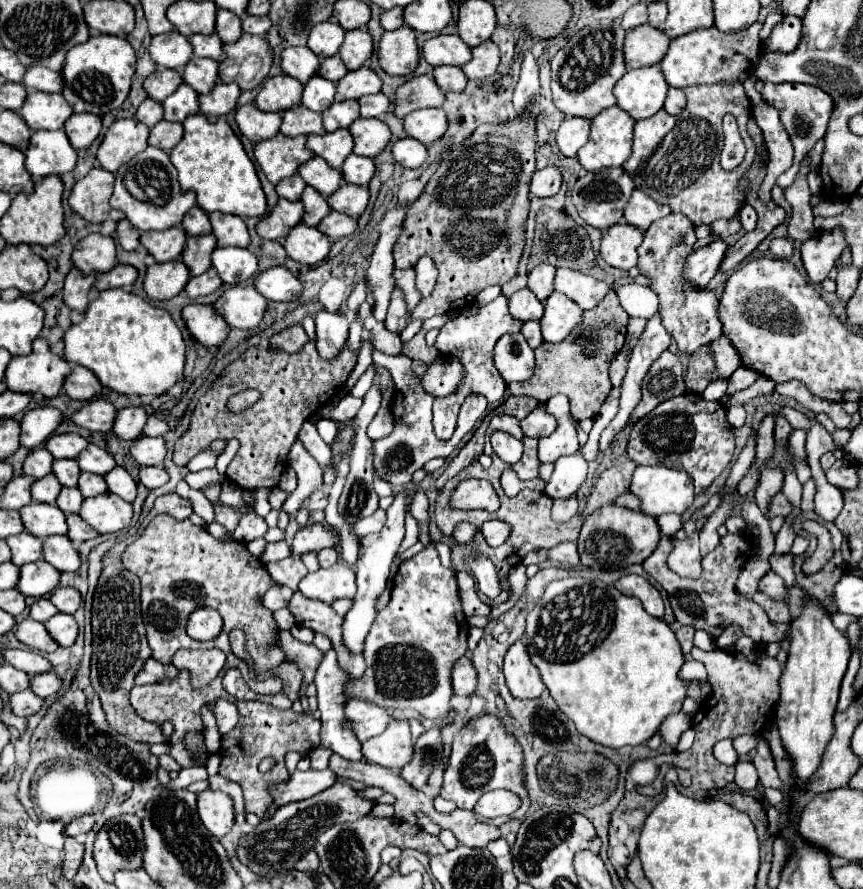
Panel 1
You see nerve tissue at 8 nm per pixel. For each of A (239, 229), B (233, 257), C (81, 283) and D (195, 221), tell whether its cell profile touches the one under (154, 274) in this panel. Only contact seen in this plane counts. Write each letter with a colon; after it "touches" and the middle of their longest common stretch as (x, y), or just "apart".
A: apart
B: apart
C: apart
D: apart

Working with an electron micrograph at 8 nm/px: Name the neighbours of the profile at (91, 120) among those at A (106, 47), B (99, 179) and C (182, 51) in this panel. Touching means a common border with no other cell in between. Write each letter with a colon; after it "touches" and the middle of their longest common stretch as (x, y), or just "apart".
A: touches (88, 112)
B: apart
C: apart

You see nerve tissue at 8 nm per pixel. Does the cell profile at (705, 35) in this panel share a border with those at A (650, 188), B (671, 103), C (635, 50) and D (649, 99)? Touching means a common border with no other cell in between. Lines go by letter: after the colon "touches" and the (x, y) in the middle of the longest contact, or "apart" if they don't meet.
A: touches (712, 83)
B: touches (676, 87)
C: touches (666, 52)
D: touches (664, 76)

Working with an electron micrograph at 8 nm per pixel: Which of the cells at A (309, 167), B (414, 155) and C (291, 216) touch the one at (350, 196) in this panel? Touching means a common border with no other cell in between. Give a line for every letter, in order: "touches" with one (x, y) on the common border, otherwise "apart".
A: touches (335, 191)
B: apart
C: apart

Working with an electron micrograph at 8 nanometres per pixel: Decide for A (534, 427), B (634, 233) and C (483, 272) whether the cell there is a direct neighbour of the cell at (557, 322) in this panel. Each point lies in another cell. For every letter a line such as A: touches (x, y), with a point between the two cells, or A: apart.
A: apart
B: apart
C: apart

